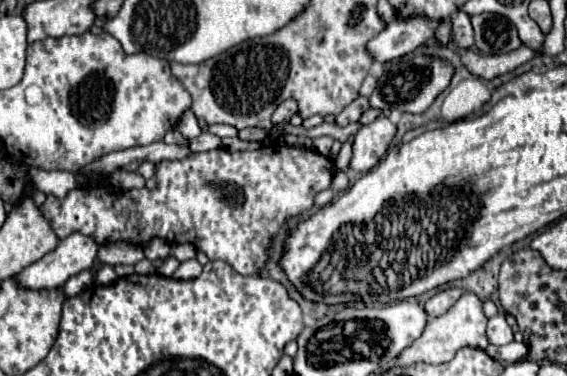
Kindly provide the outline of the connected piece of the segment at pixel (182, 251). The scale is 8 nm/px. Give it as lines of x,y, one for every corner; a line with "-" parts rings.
180,243
180,245
172,245
170,251
178,261
186,261
186,259
194,259
196,257
196,247
190,243

